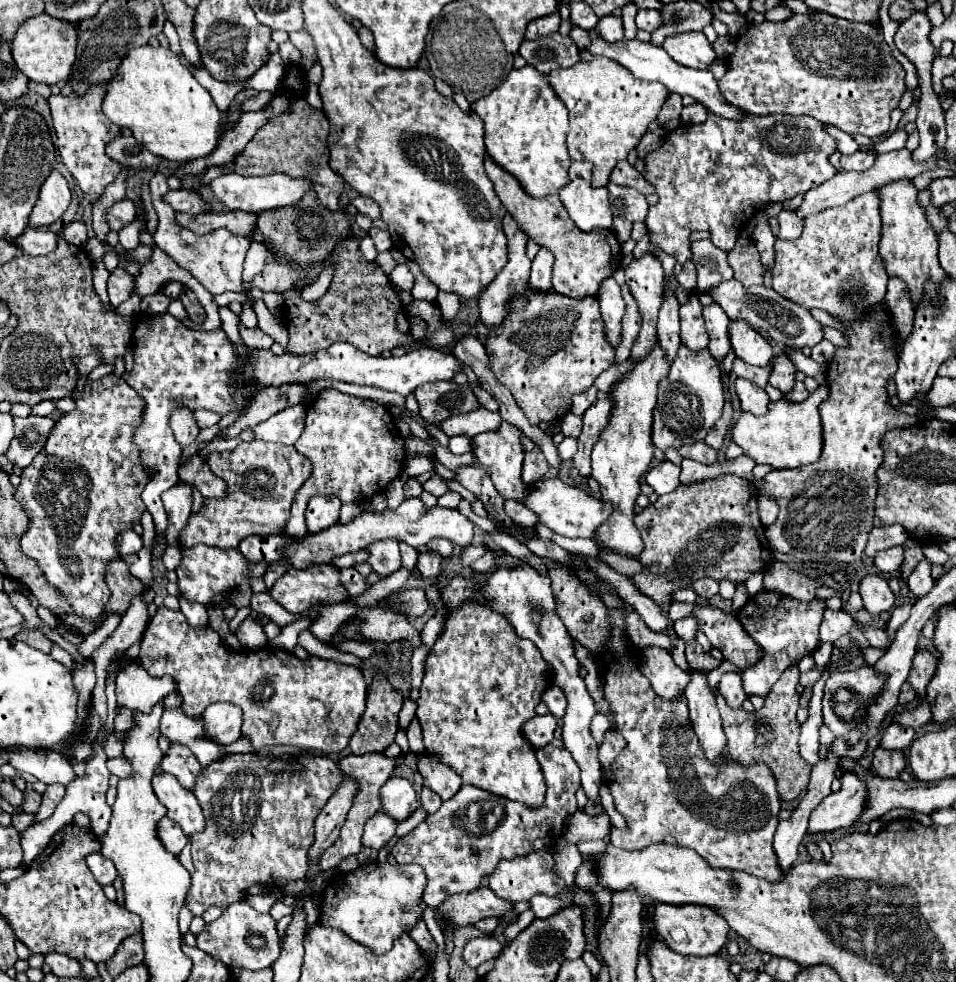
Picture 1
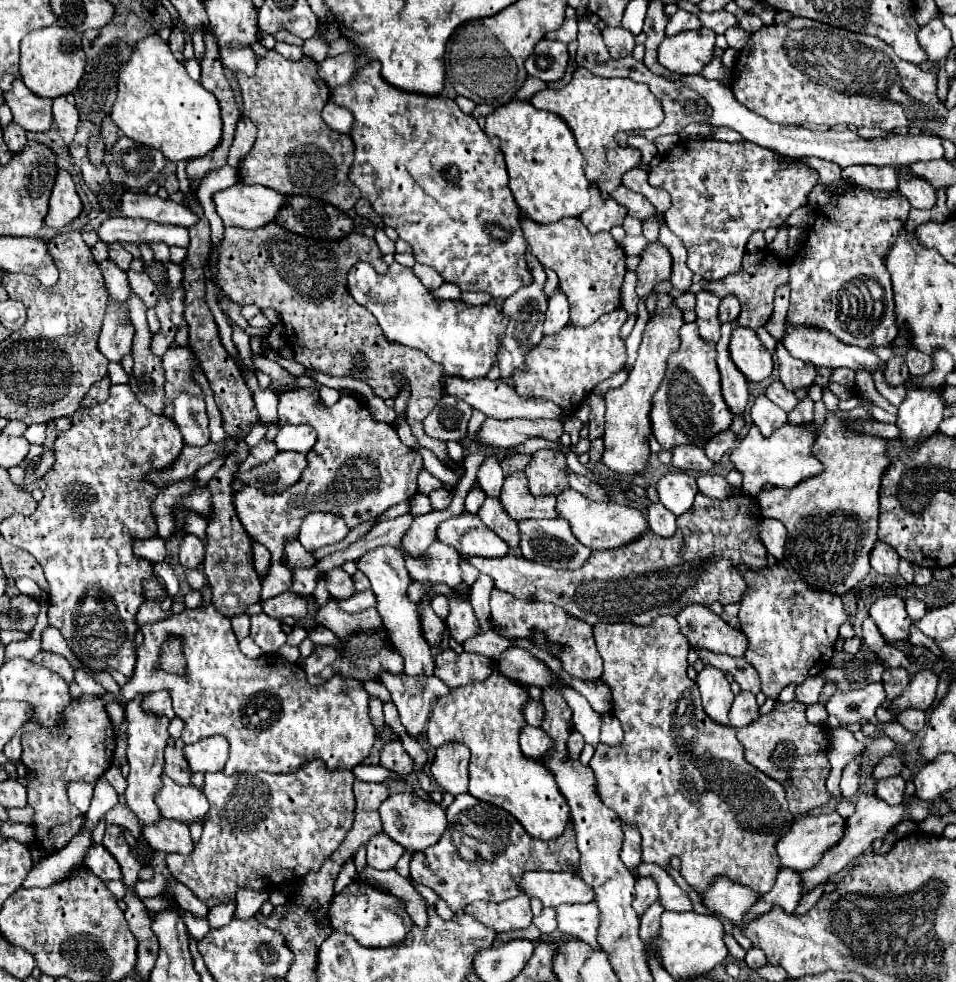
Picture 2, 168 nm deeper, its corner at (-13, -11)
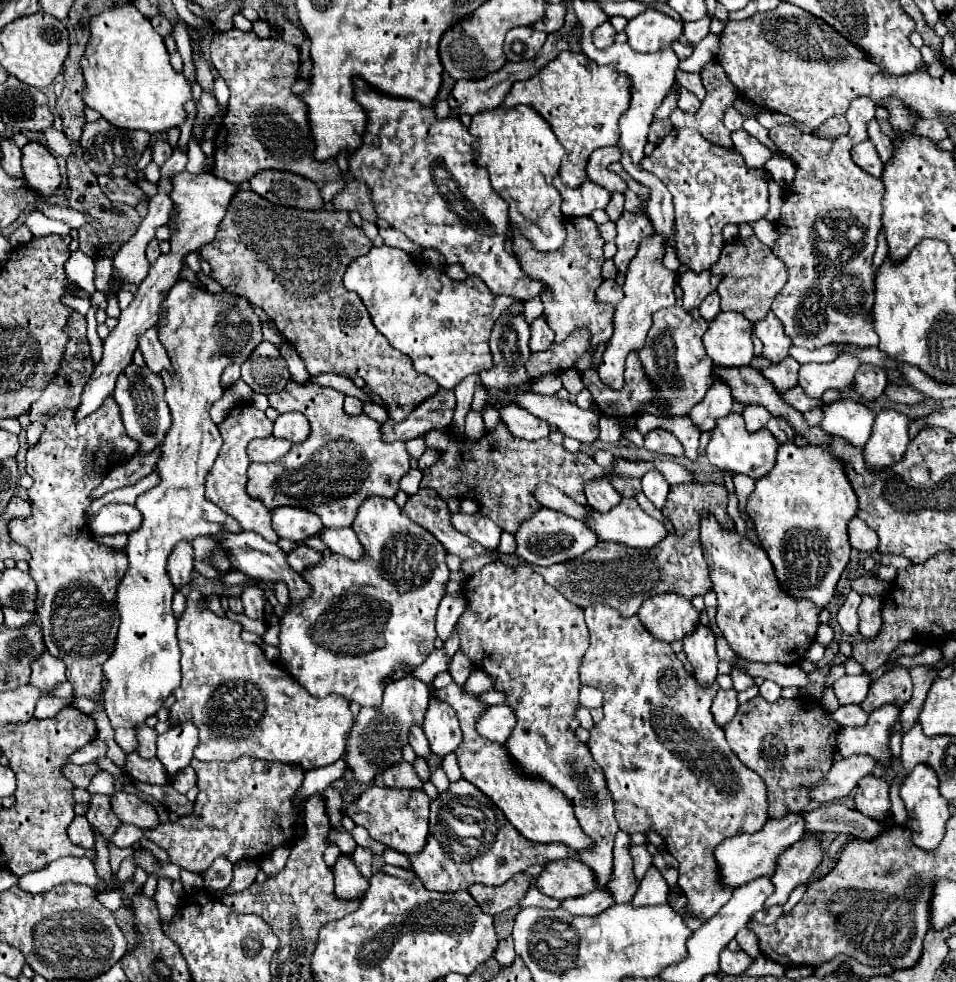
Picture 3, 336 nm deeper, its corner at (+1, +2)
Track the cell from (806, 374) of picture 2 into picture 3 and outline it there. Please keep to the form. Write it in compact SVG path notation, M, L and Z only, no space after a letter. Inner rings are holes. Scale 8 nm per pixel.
M768 313L762 321L754 325L754 331L758 339L764 343L764 357L770 359L774 365L784 361L788 357L788 349L792 347L792 341L788 335L784 335L784 329L780 327L780 321L774 313Z

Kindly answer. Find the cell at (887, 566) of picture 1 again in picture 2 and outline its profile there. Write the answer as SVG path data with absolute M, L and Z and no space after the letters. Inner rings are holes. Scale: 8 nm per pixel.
M878 542L870 552L870 566L878 574L884 574L884 576L898 574L898 562L900 562L900 556L896 554L896 550L884 542Z

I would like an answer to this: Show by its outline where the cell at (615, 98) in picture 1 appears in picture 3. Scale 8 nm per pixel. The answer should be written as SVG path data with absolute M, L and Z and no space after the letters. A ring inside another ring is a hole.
M562 51L534 77L528 81L518 81L502 101L504 107L514 107L520 103L532 105L536 111L540 111L556 133L568 157L560 167L560 177L568 187L576 189L588 179L588 155L600 147L616 145L616 139L620 139L616 123L628 109L628 79L624 79L620 71L598 65L584 53Z

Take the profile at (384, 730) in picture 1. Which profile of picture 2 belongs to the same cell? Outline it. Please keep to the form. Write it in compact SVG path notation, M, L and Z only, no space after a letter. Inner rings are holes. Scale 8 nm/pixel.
M388 740L382 750L380 750L380 766L394 770L396 774L410 774L414 770L414 762L408 756L408 752L404 750L400 740Z

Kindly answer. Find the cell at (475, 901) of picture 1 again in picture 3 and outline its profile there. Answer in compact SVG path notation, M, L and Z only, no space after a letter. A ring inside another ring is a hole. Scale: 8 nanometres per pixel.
M526 873L514 875L508 883L498 887L484 887L484 885L472 885L468 893L474 897L474 901L480 905L480 909L488 915L498 915L510 907L514 907L528 891L530 877Z

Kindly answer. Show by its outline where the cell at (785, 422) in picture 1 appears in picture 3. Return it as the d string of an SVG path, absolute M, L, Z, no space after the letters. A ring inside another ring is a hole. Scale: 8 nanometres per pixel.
M730 413L722 419L716 421L712 439L706 447L706 455L710 459L712 465L732 471L732 473L744 473L750 475L752 479L760 479L764 475L768 475L772 471L772 467L776 465L776 453L778 453L778 439L768 431L768 429L760 429L760 431L746 431L744 427L744 419L740 413Z

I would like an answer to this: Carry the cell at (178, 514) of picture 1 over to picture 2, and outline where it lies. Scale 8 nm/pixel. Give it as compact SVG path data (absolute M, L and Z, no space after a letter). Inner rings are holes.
M194 534L182 536L180 544L180 564L184 568L198 568L204 562L204 544Z

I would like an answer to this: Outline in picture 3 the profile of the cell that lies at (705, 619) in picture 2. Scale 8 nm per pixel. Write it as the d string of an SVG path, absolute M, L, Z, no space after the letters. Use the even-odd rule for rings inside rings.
M656 595L648 599L640 611L640 621L662 641L680 641L700 625L700 611L682 595Z

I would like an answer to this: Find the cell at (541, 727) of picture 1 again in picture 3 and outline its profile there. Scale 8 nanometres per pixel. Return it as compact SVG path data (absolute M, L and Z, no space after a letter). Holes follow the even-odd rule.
M492 705L480 719L478 719L478 733L490 741L504 743L508 735L512 735L512 727L516 725L516 715L512 707L506 705Z

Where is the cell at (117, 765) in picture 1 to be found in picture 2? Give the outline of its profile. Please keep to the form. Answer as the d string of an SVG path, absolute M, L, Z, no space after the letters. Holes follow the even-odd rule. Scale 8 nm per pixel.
M110 766L104 776L106 776L108 784L110 784L118 794L124 794L124 790L126 790L126 778L122 776L122 772L120 772L118 766Z

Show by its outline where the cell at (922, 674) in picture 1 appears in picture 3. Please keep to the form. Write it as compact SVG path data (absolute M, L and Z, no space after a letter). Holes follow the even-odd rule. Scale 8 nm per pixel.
M894 667L876 681L872 681L872 687L868 691L868 697L860 703L866 713L872 713L874 709L886 705L886 703L896 703L902 707L908 703L912 697L912 677L906 667Z

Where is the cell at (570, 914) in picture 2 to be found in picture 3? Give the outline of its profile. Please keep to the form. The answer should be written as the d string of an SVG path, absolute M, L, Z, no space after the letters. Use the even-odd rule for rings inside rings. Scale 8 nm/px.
M592 891L588 895L580 895L576 899L562 899L560 905L570 911L570 915L600 915L600 911L614 905L614 899L608 891Z

